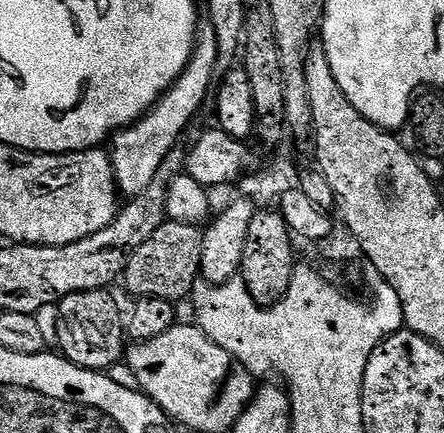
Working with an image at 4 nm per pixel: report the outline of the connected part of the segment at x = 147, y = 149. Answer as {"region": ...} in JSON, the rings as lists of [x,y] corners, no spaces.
{"region":[[[210,25],[204,26],[198,32],[197,46],[192,51],[191,59],[179,80],[155,102],[154,107],[143,118],[115,132],[109,143],[109,154],[115,170],[115,186],[124,196],[136,197],[145,193],[153,177],[157,177],[157,169],[161,169],[161,161],[169,157],[174,147],[180,146],[182,139],[179,138],[186,133],[187,126],[194,121],[195,114],[202,109],[207,94],[210,91],[212,94],[218,56],[215,31]]]}

